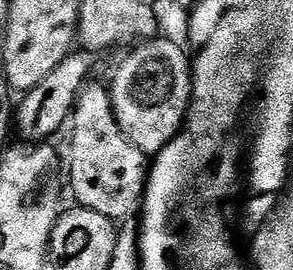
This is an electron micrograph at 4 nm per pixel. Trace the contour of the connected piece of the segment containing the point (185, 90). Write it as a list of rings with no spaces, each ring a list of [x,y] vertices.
[[[147,38],[121,50],[124,52],[113,61],[106,82],[116,122],[126,129],[129,141],[148,157],[155,156],[180,130],[192,97],[189,56],[184,56],[178,44],[160,38]]]

